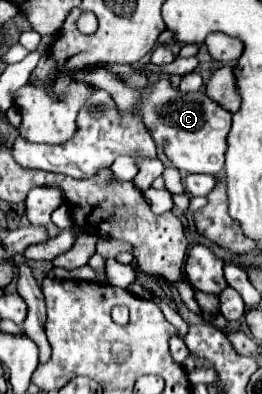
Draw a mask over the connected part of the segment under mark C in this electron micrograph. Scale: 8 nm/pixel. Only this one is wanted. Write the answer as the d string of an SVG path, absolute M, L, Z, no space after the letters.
M105 68L79 70L79 74L75 72L73 76L91 82L99 88L105 88L117 100L117 106L121 110L129 110L139 104L145 126L149 128L153 140L165 150L167 158L173 162L175 168L179 168L179 172L217 176L223 170L227 134L231 130L231 114L213 100L209 100L205 90L183 94L177 88L171 88L167 80L159 80L157 84L149 82L143 96L139 96L131 88L125 88L125 84L115 74L105 72Z

